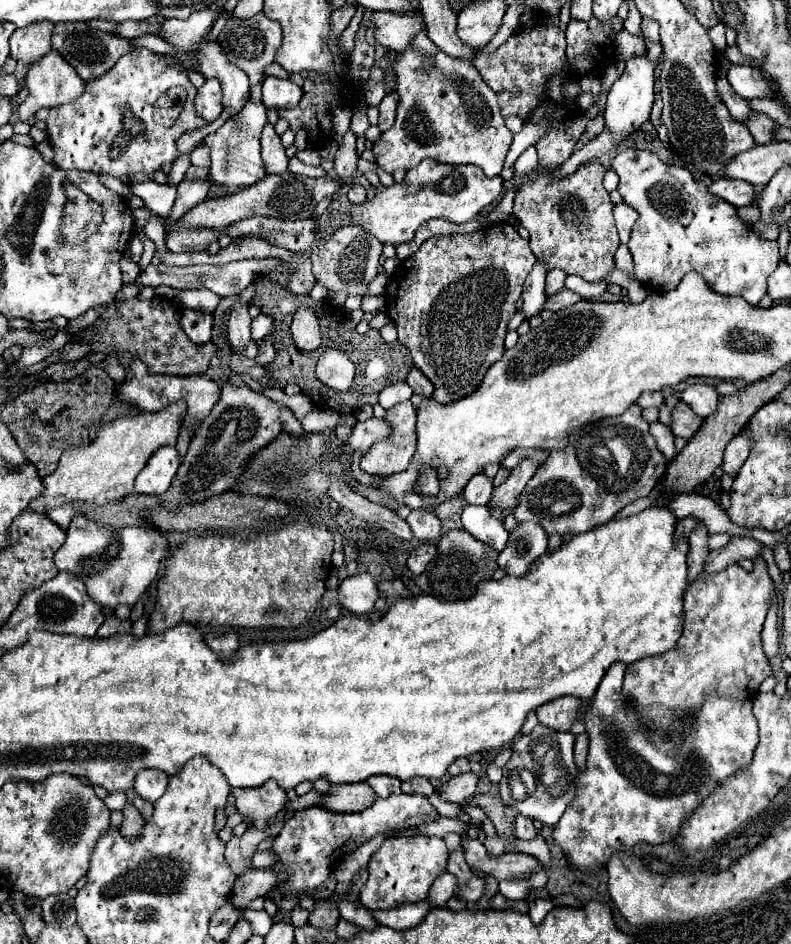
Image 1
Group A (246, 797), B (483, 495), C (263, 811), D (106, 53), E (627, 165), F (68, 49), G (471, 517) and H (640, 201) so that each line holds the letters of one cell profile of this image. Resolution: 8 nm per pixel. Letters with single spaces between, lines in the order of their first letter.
A C
B
D F
E H
G

